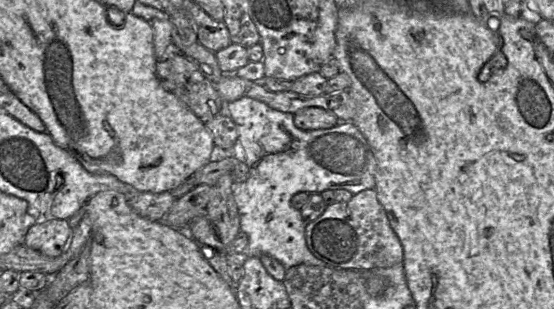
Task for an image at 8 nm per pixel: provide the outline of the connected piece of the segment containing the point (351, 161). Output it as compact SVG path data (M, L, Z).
M251 97L226 103L223 113L229 115L237 127L239 160L245 162L250 170L247 181L233 182L232 185L240 216L240 230L249 238L241 258L266 254L277 259L286 269L299 264L326 266L309 250L305 237L307 223L300 210L291 205L291 199L299 192L319 194L325 190L345 189L355 195L366 189L374 189L377 162L366 138L353 122L339 121L329 129L301 130L294 123L294 114L273 109Z

